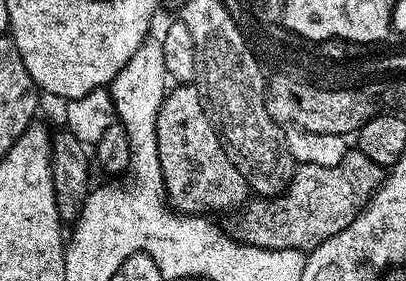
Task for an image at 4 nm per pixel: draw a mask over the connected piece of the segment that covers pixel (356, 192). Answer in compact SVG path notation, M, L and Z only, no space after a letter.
M356 149L348 151L339 165L300 164L284 194L254 198L236 212L232 234L252 247L272 251L295 249L308 253L323 241L335 237L335 233L343 233L343 229L347 229L347 225L351 225L351 221L355 221L357 214L368 205L382 182L383 168Z

